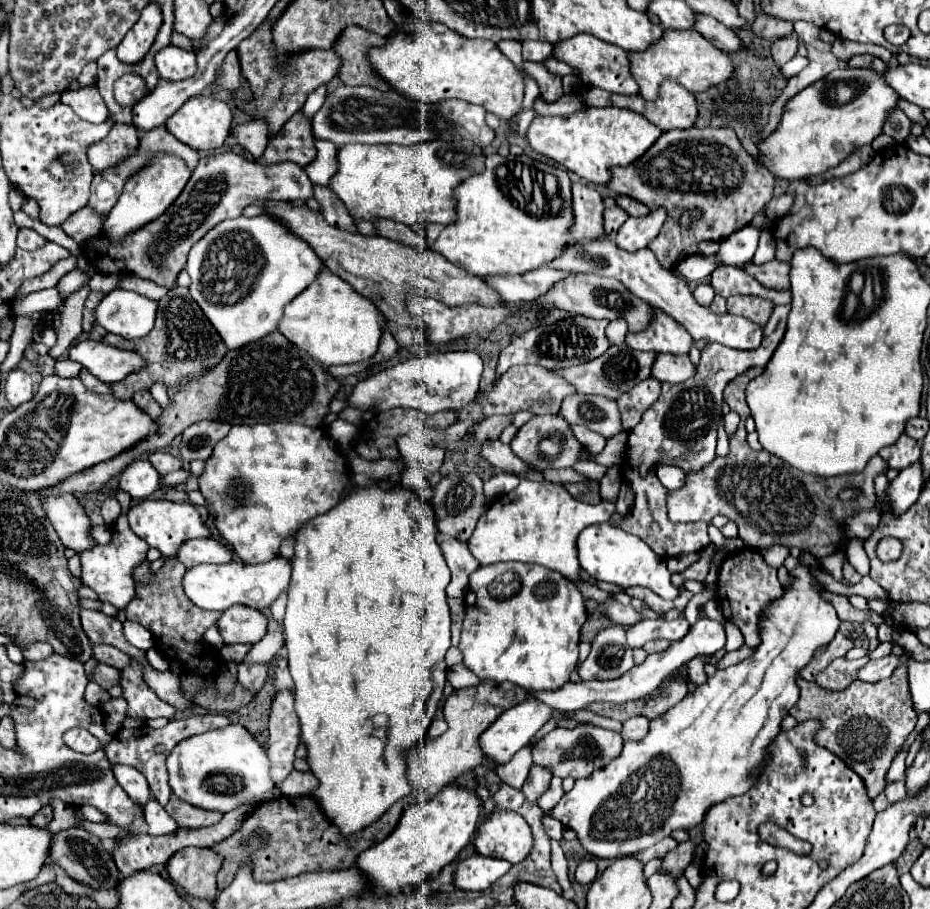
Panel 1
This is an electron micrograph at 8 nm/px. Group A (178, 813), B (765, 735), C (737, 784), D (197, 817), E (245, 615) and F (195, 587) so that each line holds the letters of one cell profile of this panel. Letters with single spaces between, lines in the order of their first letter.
A D
B C
E
F

